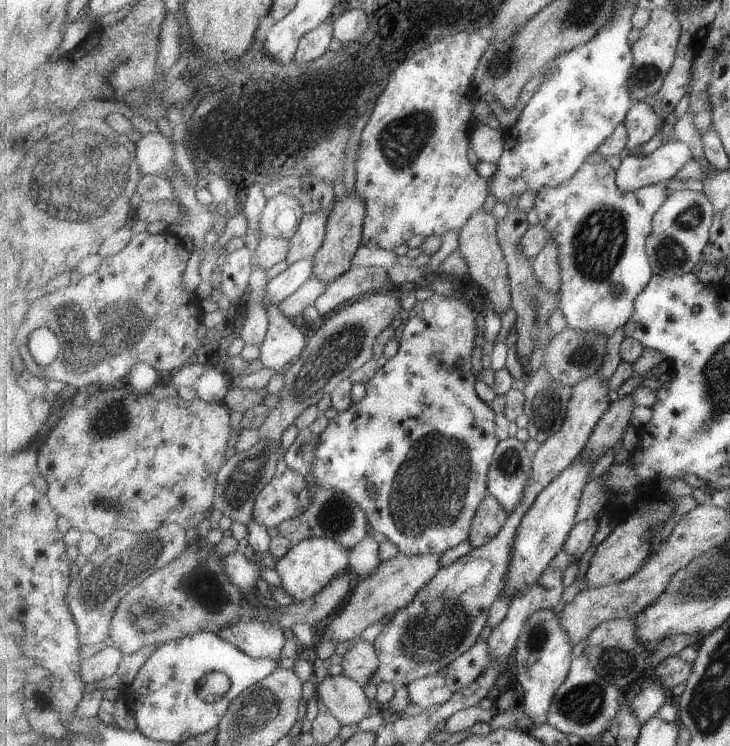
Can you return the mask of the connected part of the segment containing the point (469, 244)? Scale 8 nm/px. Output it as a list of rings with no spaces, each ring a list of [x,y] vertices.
[[[481,208],[460,231],[458,252],[461,252],[467,262],[469,276],[481,288],[486,290],[487,296],[494,305],[496,313],[503,314],[507,308],[512,308],[512,295],[510,292],[510,275],[508,263],[498,240],[497,218]]]

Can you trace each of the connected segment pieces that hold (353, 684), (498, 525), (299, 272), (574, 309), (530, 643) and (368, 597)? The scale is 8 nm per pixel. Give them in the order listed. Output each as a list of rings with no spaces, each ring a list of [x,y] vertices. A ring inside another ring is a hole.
[[[327,675],[319,684],[315,685],[315,692],[323,700],[328,712],[331,712],[341,725],[356,724],[358,726],[371,715],[371,702],[363,687],[358,681],[349,679],[347,676]]]
[[[492,495],[488,496],[472,521],[470,544],[474,548],[488,544],[503,529],[508,516],[505,508]]]
[[[315,257],[291,264],[281,274],[271,279],[267,284],[265,305],[283,303],[289,296],[299,291],[313,276]]]
[[[606,161],[585,163],[567,184],[561,184],[557,188],[547,186],[536,193],[534,206],[538,220],[553,234],[554,241],[559,246],[559,266],[563,276],[559,306],[569,328],[597,332],[608,338],[619,328],[625,328],[635,312],[635,301],[653,278],[647,241],[654,231],[655,214],[671,194],[673,192],[669,194],[665,182],[646,186],[635,192],[625,192],[617,184],[616,170]]]
[[[539,610],[539,612],[535,612],[524,625],[516,651],[517,673],[515,681],[524,689],[521,704],[535,725],[547,723],[551,704],[554,703],[557,691],[565,684],[565,680],[570,675],[574,659],[573,644],[571,644],[569,634],[561,628],[559,611]]]
[[[399,550],[394,558],[382,562],[371,577],[359,580],[347,606],[336,614],[319,640],[333,641],[334,644],[355,640],[374,623],[380,623],[385,616],[395,615],[411,604],[442,567],[441,555],[407,555]]]

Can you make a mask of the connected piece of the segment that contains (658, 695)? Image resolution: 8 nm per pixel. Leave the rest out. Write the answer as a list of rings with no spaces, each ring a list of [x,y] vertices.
[[[651,674],[645,680],[641,692],[633,698],[631,708],[635,712],[635,716],[639,718],[639,722],[644,725],[648,720],[657,717],[659,710],[665,706],[667,702],[667,691],[659,682],[655,682]]]

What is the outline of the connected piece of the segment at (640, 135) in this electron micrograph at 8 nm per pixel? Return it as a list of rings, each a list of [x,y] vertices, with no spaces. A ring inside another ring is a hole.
[[[646,101],[637,102],[633,108],[630,108],[629,114],[625,119],[624,125],[629,132],[627,150],[637,150],[637,148],[649,142],[662,128],[664,119],[651,108]]]

